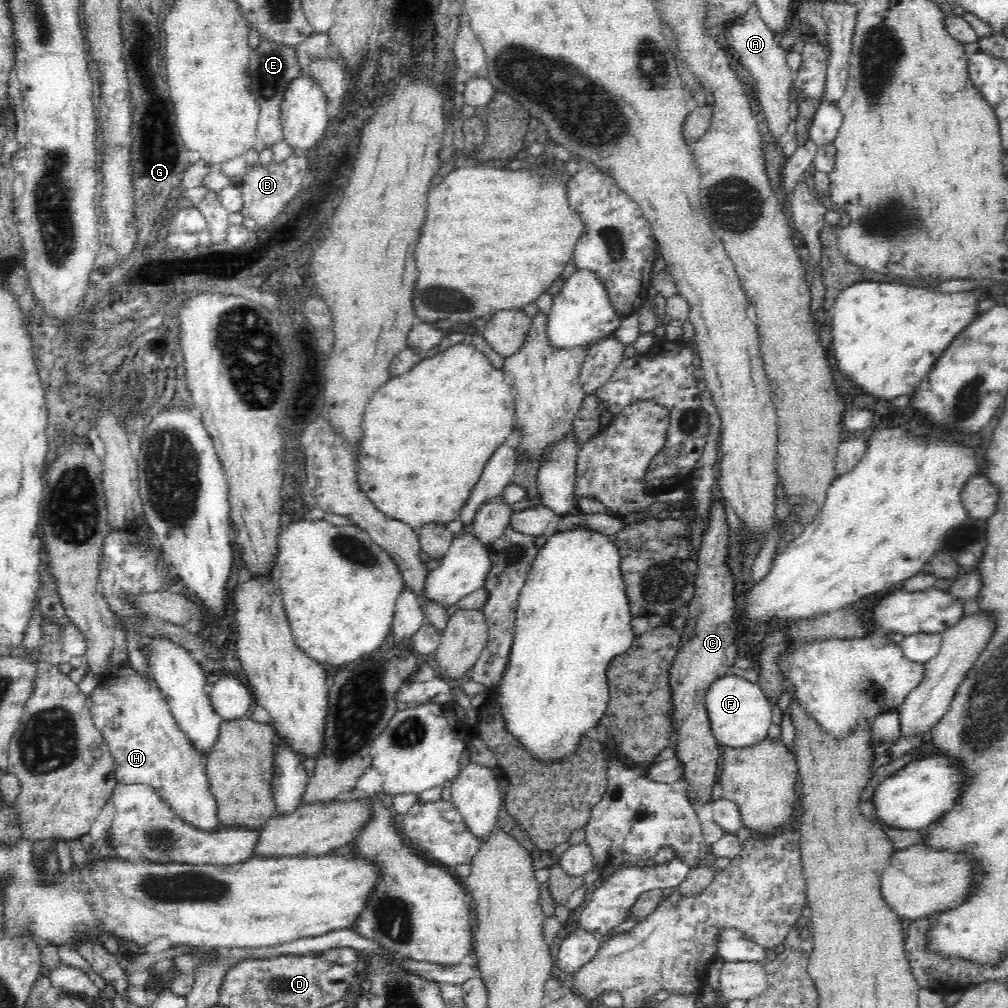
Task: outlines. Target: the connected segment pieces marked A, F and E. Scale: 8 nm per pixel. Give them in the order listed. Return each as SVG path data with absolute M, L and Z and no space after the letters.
M754 3L750 9L729 25L730 46L732 56L740 65L749 70L751 82L756 83L755 92L752 92L758 113L764 124L767 136L778 143L781 136L788 130L790 124L791 82L793 72L787 61L787 50L779 44L778 37L766 21L762 19L759 7Z
M724 675L714 681L705 696L706 712L710 719L712 734L720 745L745 749L768 737L772 724L771 705L757 683L734 675Z
M260 38L258 48L249 50L249 62L247 64L247 75L250 79L249 91L256 99L259 106L259 119L257 120L257 140L267 147L283 140L282 119L280 116L280 104L284 100L286 90L294 78L300 78L307 74L302 68L300 61L296 58L296 49L286 43Z

